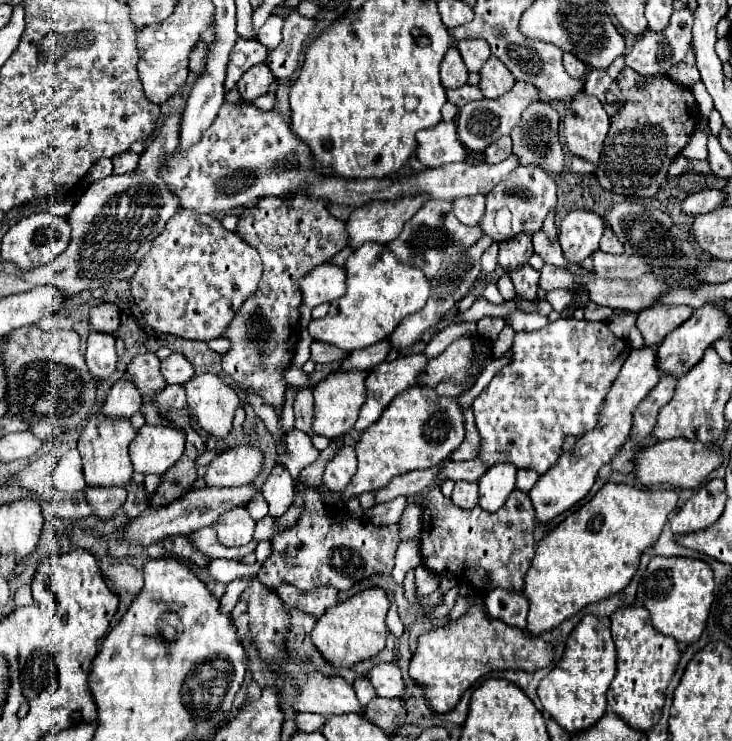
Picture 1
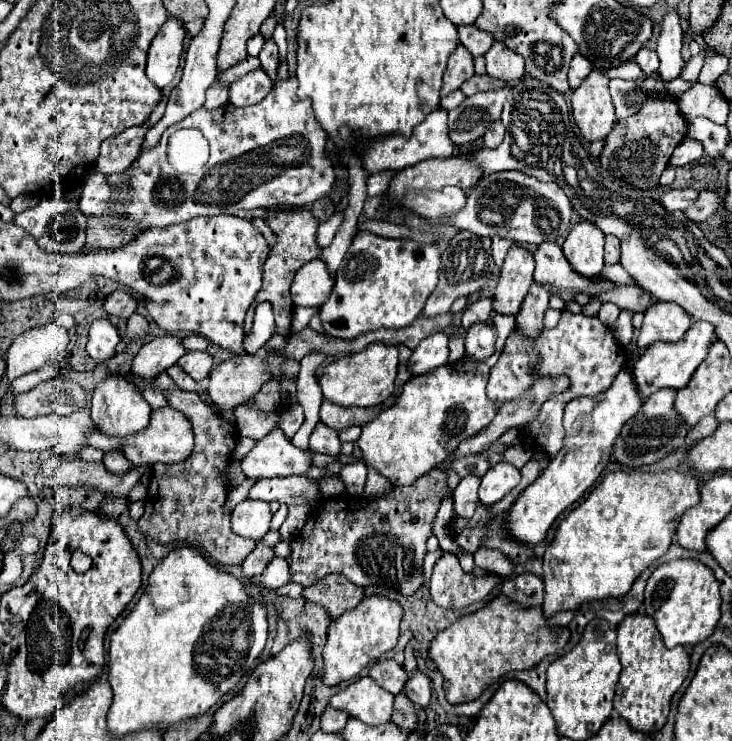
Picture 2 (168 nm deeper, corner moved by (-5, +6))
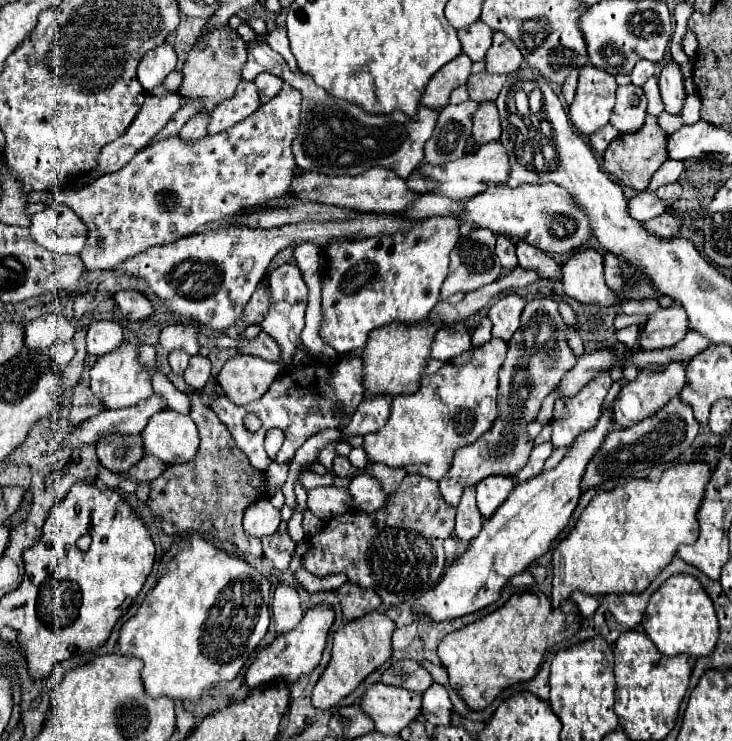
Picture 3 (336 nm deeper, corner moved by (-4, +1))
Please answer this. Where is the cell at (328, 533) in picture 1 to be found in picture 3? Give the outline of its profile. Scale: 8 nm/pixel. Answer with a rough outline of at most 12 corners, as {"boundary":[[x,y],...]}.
{"boundary":[[424,476],[334,516],[302,568],[394,608],[444,576],[456,508]]}

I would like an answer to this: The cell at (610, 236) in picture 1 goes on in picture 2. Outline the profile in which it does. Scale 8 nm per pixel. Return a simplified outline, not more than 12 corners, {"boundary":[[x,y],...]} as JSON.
{"boundary":[[605,239],[605,265],[619,263],[619,241]]}

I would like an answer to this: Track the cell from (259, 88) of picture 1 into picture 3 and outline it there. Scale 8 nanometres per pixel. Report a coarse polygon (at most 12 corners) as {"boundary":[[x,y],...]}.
{"boundary":[[242,80],[214,108],[208,134],[248,118],[258,106],[256,84]]}

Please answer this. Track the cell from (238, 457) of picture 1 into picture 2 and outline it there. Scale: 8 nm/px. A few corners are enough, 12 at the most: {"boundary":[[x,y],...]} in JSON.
{"boundary":[[281,429],[255,443],[241,461],[247,477],[303,475],[313,453]]}

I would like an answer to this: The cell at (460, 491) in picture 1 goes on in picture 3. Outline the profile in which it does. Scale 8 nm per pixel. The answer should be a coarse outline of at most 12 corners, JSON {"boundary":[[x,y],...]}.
{"boundary":[[464,488],[454,534],[472,540],[482,528],[476,488]]}

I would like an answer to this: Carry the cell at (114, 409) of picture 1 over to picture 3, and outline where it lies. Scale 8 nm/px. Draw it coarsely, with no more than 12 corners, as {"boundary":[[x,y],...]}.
{"boundary":[[174,324],[160,332],[166,354],[184,348],[198,354],[194,324]]}

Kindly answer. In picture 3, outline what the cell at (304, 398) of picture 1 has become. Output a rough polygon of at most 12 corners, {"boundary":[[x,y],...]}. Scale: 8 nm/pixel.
{"boundary":[[336,454],[334,472],[344,476],[354,476],[354,468],[346,456]]}

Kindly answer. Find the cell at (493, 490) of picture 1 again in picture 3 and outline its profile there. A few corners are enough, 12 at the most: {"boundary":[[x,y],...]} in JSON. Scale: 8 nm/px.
{"boundary":[[488,476],[476,484],[478,510],[490,518],[514,480]]}

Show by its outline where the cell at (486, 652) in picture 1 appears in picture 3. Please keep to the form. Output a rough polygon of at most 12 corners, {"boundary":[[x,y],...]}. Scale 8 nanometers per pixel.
{"boundary":[[514,594],[446,634],[438,658],[466,706],[534,678],[582,616]]}

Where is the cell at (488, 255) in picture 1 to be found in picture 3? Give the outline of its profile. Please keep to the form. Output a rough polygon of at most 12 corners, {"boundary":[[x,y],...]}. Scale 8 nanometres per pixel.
{"boundary":[[498,238],[496,256],[504,270],[518,266],[516,246],[510,238]]}

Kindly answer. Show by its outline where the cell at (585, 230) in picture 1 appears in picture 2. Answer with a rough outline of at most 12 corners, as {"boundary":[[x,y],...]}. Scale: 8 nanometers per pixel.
{"boundary":[[589,221],[573,225],[563,243],[571,267],[599,277],[605,235]]}

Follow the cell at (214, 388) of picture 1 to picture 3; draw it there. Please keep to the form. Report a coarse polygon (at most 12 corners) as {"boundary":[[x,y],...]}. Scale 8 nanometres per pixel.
{"boundary":[[238,354],[218,384],[232,402],[248,404],[268,390],[280,364]]}

